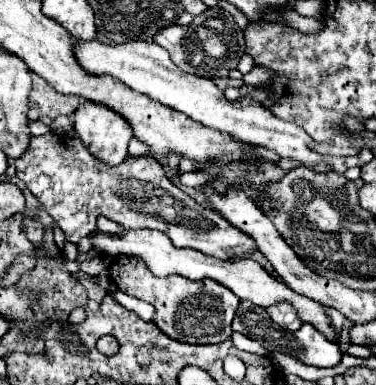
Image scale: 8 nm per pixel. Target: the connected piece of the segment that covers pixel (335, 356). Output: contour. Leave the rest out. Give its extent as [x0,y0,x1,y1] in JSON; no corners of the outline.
[233,302,343,368]

